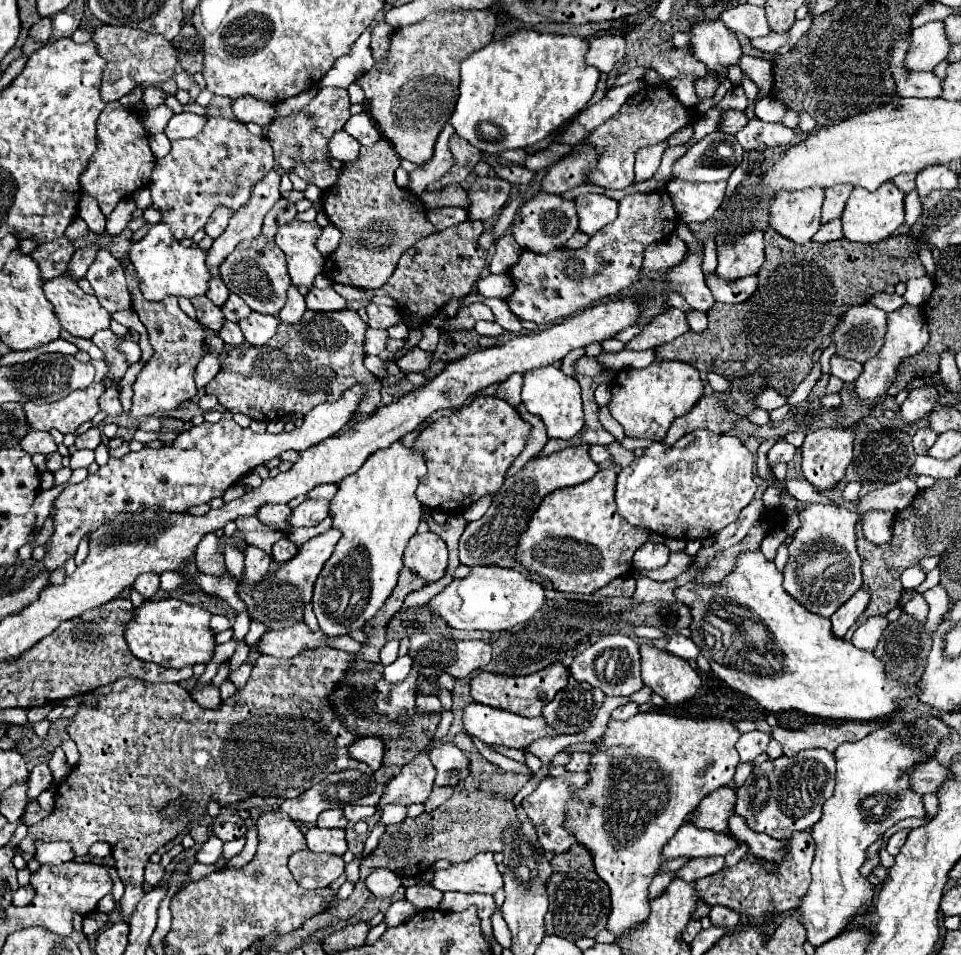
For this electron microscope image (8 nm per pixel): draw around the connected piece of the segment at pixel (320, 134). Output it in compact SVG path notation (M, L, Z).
M321 87L317 97L303 107L297 115L289 117L277 117L267 131L267 139L271 141L271 147L275 151L275 161L279 167L285 171L291 171L293 167L301 163L311 163L311 161L331 161L331 155L327 151L327 143L331 141L331 135L335 131L343 129L345 121L351 117L349 113L349 95L347 89L339 87Z

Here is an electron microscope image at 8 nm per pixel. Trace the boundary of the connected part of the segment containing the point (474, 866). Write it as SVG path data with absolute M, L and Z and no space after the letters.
M477 853L467 863L455 863L445 871L435 871L431 883L441 891L463 891L463 893L487 893L495 895L503 887L501 873L493 859L493 853Z

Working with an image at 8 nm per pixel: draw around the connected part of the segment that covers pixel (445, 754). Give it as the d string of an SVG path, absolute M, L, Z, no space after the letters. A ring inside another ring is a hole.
M453 743L435 747L431 751L431 763L437 769L437 777L435 777L437 787L443 787L443 785L453 787L469 773L469 761Z

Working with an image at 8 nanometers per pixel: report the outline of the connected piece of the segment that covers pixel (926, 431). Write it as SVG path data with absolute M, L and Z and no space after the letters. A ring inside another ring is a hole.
M923 427L919 429L915 435L913 435L913 447L915 447L915 453L917 455L927 455L929 447L937 441L937 433L933 433L929 427Z

